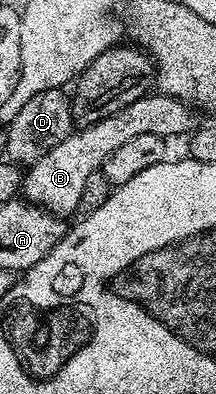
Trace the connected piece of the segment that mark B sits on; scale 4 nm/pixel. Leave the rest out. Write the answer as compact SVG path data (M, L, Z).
M143 96L127 108L117 110L117 114L101 118L101 122L93 126L72 131L71 135L65 138L65 142L53 146L49 154L45 154L36 164L26 169L21 185L22 195L30 203L46 208L55 216L70 217L70 212L79 212L81 194L85 190L85 181L89 174L100 171L109 154L113 154L113 150L117 150L124 142L129 142L129 138L137 138L140 134L157 134L164 138L183 135L186 137L196 127L194 115L196 116L196 113L190 104L172 96Z

